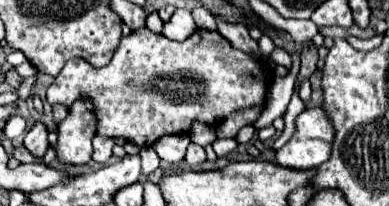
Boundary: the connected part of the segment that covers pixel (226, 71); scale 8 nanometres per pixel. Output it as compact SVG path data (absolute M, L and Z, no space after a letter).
M142 28L122 38L110 64L104 68L88 66L88 62L82 58L68 60L62 72L58 74L58 78L48 88L46 98L52 106L62 104L68 110L76 100L86 98L94 106L98 136L106 136L106 138L122 136L140 146L150 146L166 134L186 132L192 120L200 120L204 124L214 126L214 124L220 124L224 116L240 108L248 108L252 104L264 104L270 80L272 80L272 72L268 68L252 60L248 54L232 48L232 44L226 38L222 38L218 32L196 30L188 40L172 42L162 34L154 34L148 28Z

